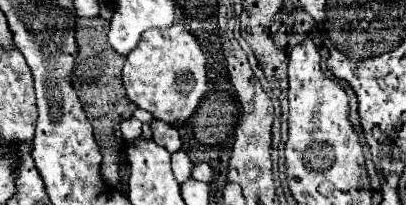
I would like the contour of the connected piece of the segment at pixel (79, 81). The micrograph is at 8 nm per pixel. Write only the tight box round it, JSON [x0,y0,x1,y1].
[73,18,137,188]

